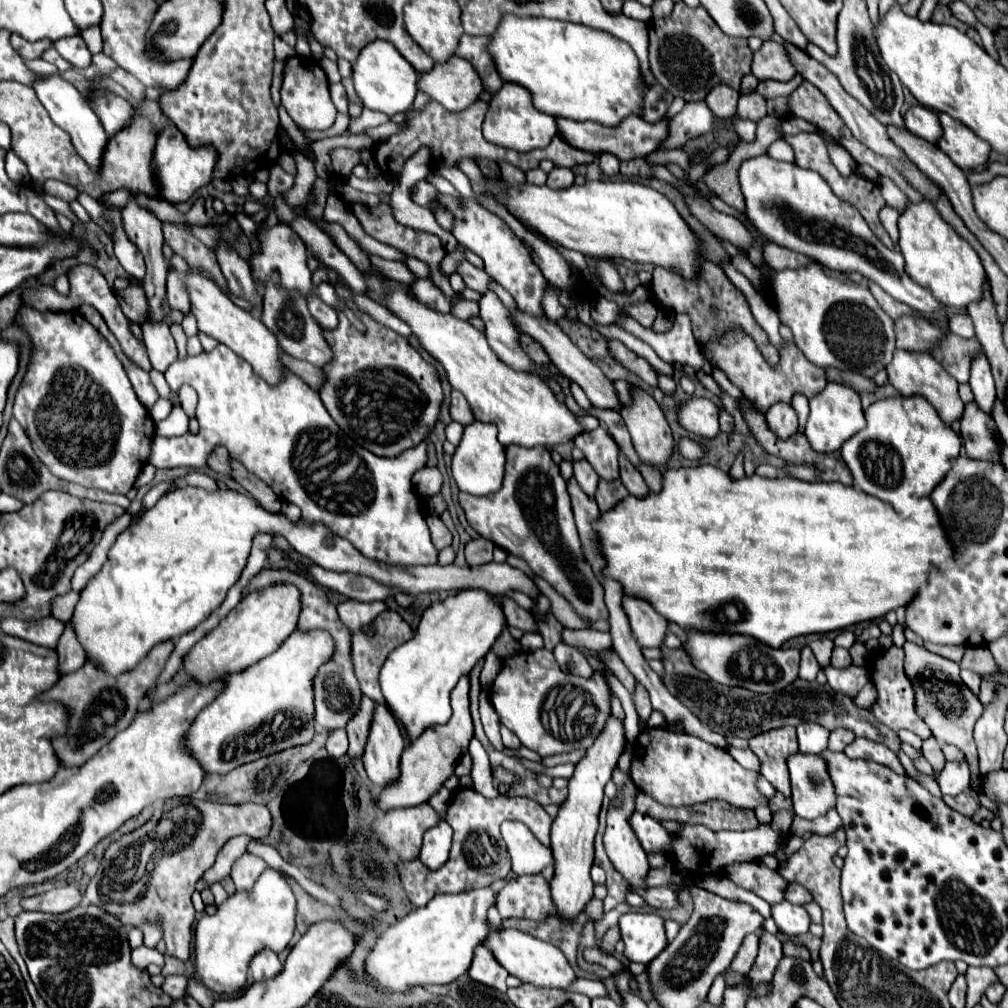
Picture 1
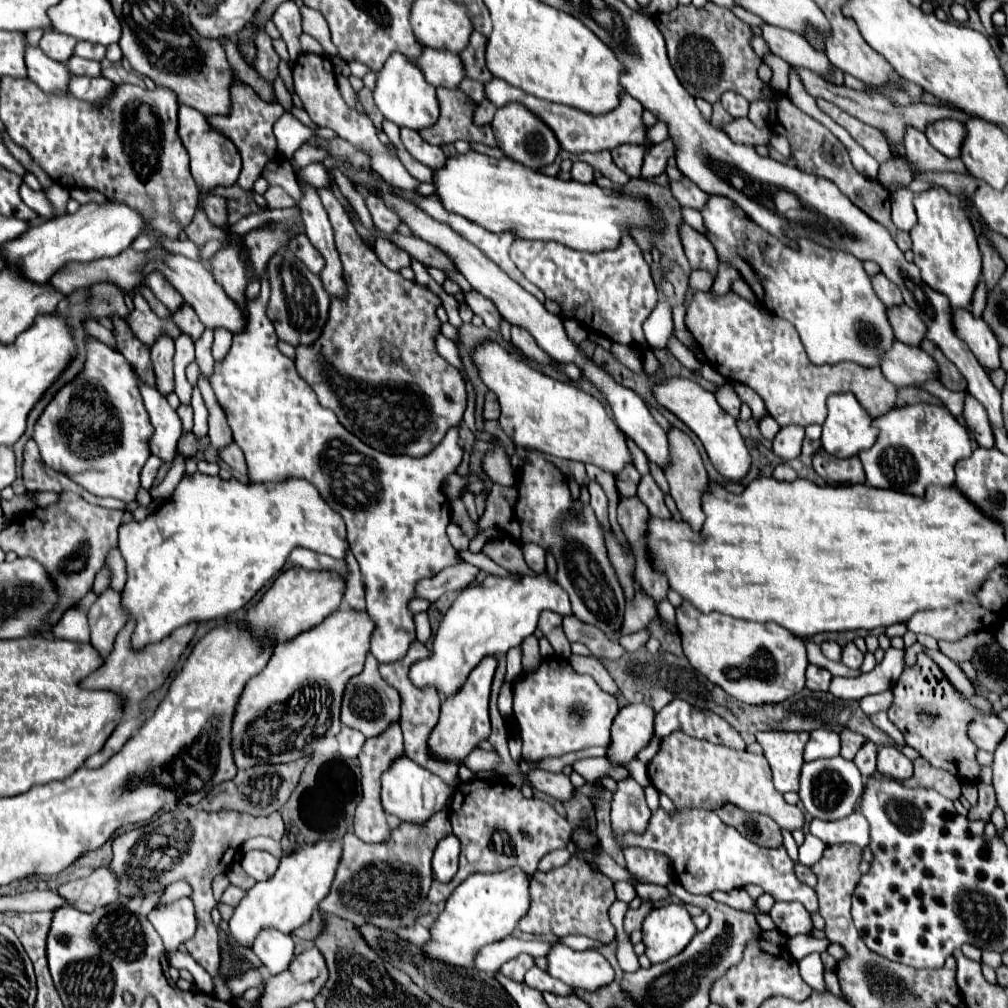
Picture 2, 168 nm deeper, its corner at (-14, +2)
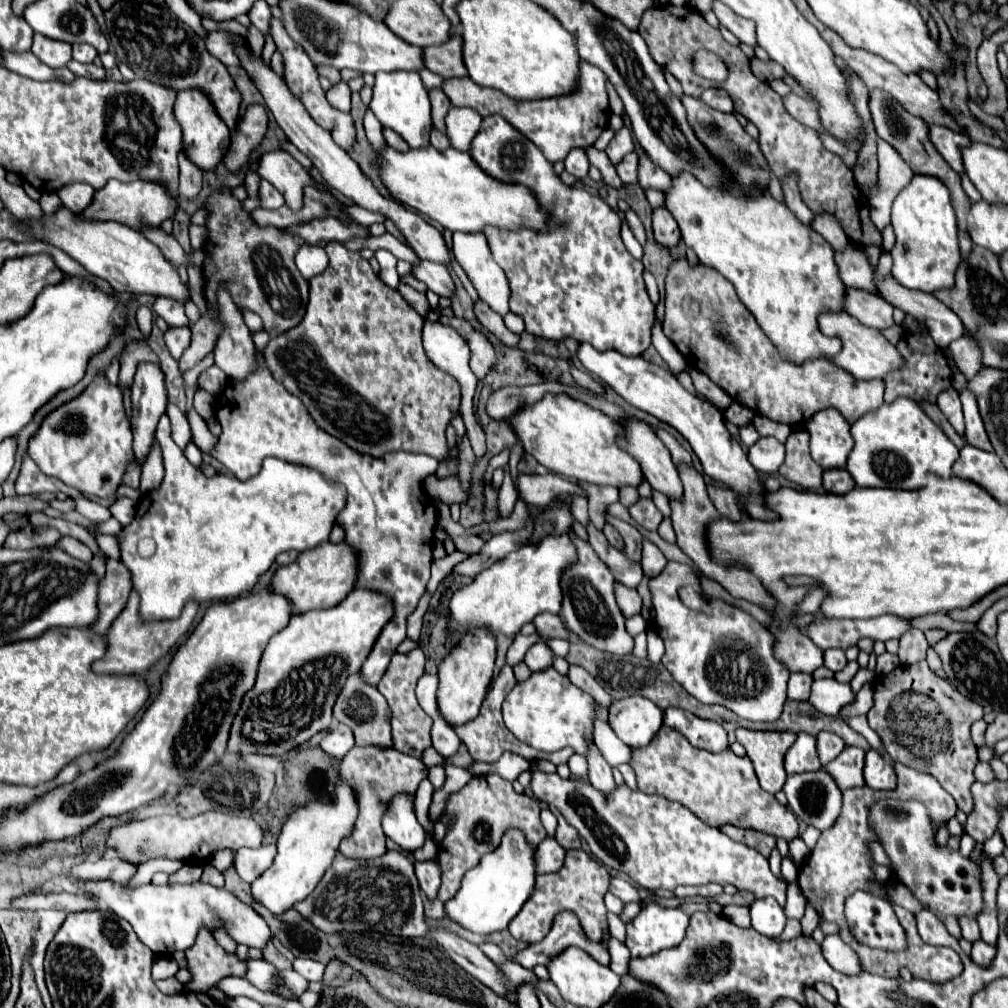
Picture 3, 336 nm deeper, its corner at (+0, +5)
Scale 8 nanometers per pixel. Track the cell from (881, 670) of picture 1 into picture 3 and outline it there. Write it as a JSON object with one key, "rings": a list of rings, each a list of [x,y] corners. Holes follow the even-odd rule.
{"rings":[[[922,660],[912,666],[898,666],[890,674],[874,680],[874,706],[868,712],[868,722],[894,762],[932,774],[940,786],[952,794],[958,808],[970,814],[974,808],[970,786],[974,784],[974,766],[978,764],[970,726],[980,720],[982,714],[980,704],[956,694],[956,690],[948,686],[948,680],[938,678],[926,660]]]}

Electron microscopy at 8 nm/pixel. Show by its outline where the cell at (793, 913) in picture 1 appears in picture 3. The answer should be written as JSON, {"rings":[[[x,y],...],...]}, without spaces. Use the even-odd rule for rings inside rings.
{"rings":[[[758,898],[750,904],[752,928],[762,936],[776,938],[786,926],[786,914],[774,898]]]}

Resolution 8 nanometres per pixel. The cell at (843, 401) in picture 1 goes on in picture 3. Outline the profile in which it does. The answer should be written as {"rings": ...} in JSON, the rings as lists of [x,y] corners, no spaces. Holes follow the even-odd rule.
{"rings":[[[820,410],[806,422],[810,432],[810,456],[822,470],[844,468],[854,446],[850,424],[844,422],[838,410]]]}

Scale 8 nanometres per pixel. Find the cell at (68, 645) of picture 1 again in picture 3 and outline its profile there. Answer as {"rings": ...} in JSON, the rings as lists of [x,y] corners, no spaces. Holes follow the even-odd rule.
{"rings":[[[108,560],[106,576],[100,584],[100,596],[98,596],[100,618],[92,626],[98,634],[108,632],[108,628],[116,620],[116,616],[126,606],[130,590],[132,590],[132,576],[130,576],[128,568],[120,560]]]}

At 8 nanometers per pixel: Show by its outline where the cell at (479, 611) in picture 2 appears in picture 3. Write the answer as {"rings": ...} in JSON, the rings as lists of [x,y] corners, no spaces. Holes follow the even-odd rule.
{"rings":[[[572,528],[560,536],[546,536],[536,544],[526,544],[506,558],[494,562],[488,570],[480,572],[474,582],[460,588],[450,600],[452,624],[474,628],[484,626],[496,634],[516,636],[526,622],[538,614],[558,614],[562,606],[560,578],[570,564],[576,564],[576,546],[570,538]]]}

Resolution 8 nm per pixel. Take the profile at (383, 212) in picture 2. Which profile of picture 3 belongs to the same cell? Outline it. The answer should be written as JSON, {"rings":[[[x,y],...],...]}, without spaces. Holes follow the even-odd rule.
{"rings":[[[284,150],[262,154],[258,160],[258,174],[284,196],[286,206],[292,206],[292,210],[300,210],[304,186],[314,186],[329,192],[324,185],[310,178],[308,172]]]}

